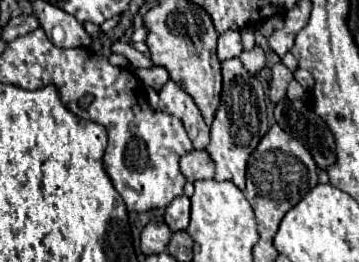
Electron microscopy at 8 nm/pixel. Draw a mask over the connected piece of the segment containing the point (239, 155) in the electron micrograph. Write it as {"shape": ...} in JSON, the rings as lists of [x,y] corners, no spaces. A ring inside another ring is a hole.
{"shape":[[[231,58],[223,62],[223,92],[221,106],[217,110],[217,118],[211,126],[211,144],[207,146],[209,156],[215,162],[215,180],[229,180],[237,188],[245,190],[245,170],[251,152],[257,148],[259,140],[265,136],[269,128],[267,122],[267,104],[261,82],[251,76],[239,58]]]}

